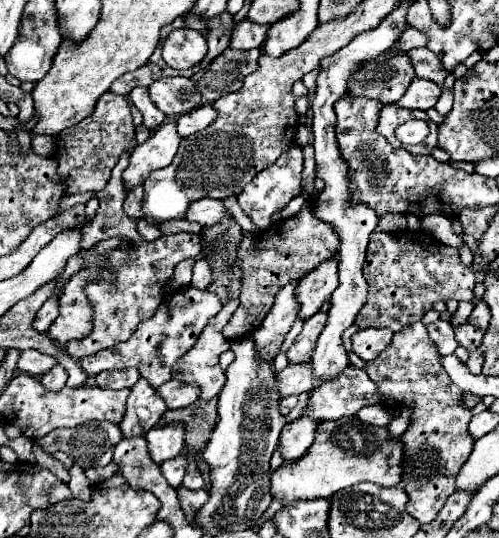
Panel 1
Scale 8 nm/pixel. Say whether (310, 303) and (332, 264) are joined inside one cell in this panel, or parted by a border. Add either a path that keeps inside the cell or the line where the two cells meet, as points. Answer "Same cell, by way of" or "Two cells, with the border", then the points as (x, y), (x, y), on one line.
Same cell, by way of (308, 301), (308, 282)

